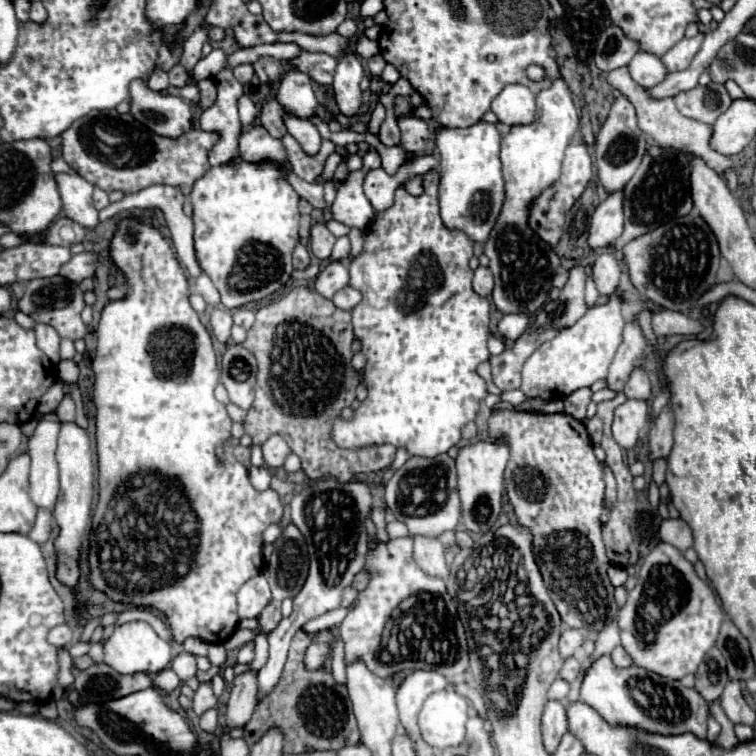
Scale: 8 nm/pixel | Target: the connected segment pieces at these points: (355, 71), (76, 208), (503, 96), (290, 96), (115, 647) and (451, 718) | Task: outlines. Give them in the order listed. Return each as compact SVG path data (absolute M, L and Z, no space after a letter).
M346 52L338 58L332 90L340 112L346 116L354 116L362 104L362 90L360 90L362 76L364 66L354 52Z
M56 174L56 182L62 196L62 208L66 218L78 222L84 228L98 226L98 210L92 202L94 186L86 182L82 176L74 174Z
M508 84L492 102L492 112L508 126L530 124L534 120L534 94L520 84Z
M292 68L290 72L284 74L276 98L290 114L294 114L298 118L310 118L318 106L310 76L296 68Z
M126 622L114 628L112 636L104 642L104 664L108 664L120 674L136 674L136 672L156 674L168 668L170 660L172 660L170 642L162 640L148 622Z
M440 690L428 696L418 718L422 738L440 750L464 742L466 722L468 700L454 690Z

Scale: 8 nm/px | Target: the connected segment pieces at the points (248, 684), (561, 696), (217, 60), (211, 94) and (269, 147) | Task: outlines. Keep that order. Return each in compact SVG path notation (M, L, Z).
M246 672L242 676L236 676L234 688L230 690L228 708L226 708L226 726L228 728L246 726L246 722L252 718L254 708L258 704L254 678L256 678L254 672Z
M558 678L548 690L548 700L566 700L566 694L568 694L568 684Z
M212 50L210 56L201 59L193 68L195 81L210 78L224 68L224 52L222 50Z
M202 80L198 82L200 86L200 106L208 108L216 100L216 84L214 80Z
M254 124L250 130L240 134L240 156L248 162L260 162L260 160L274 160L284 162L286 152L278 138L272 138L268 130L262 124Z

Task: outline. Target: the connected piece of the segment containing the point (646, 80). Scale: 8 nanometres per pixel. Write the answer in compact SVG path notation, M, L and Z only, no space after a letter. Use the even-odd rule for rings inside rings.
M638 52L630 60L628 70L630 70L632 80L644 88L656 86L658 82L662 82L662 78L666 78L666 68L662 66L660 58L648 52Z

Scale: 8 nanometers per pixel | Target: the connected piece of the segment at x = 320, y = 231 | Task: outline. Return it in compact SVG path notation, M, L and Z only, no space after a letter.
M314 224L314 226L312 226L310 250L312 250L312 254L314 254L318 260L322 260L322 262L330 260L334 242L336 242L336 238L332 236L332 232L330 232L324 224Z

